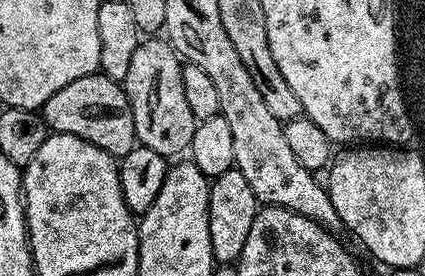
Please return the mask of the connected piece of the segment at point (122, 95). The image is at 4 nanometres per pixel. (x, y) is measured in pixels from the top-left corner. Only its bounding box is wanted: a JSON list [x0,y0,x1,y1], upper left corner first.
[41,71,137,159]

